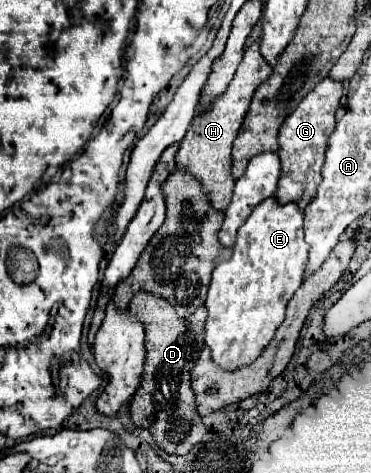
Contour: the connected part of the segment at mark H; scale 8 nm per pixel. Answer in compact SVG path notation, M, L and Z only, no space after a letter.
M256 39L252 45L246 47L244 59L238 65L238 71L226 91L212 99L212 105L198 113L192 121L192 127L184 135L180 149L176 153L176 165L188 167L204 185L206 193L210 195L210 201L216 209L224 211L232 199L234 189L234 177L232 177L232 143L242 127L242 121L246 117L246 111L250 107L252 95L258 89L260 83L264 83L272 73L272 67L260 53L260 39Z

